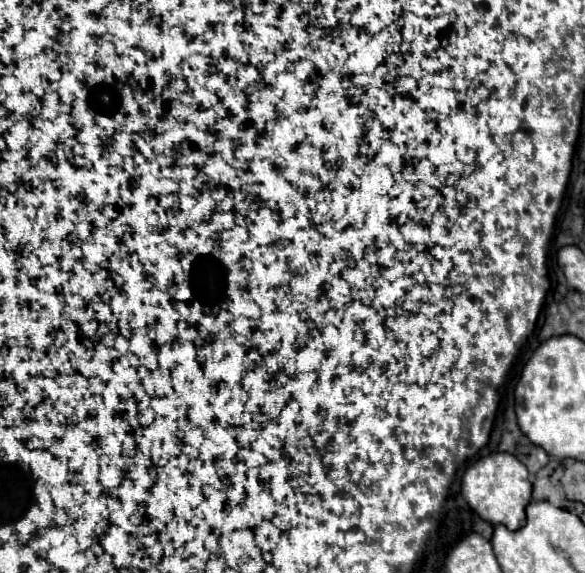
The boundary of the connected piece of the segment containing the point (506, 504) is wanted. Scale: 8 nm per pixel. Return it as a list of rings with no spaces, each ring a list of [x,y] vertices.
[[[493,453],[485,459],[479,459],[471,467],[467,467],[461,479],[461,495],[469,503],[469,507],[485,521],[499,525],[503,523],[507,529],[517,531],[525,525],[525,507],[531,501],[533,483],[529,481],[527,467],[509,453]]]

